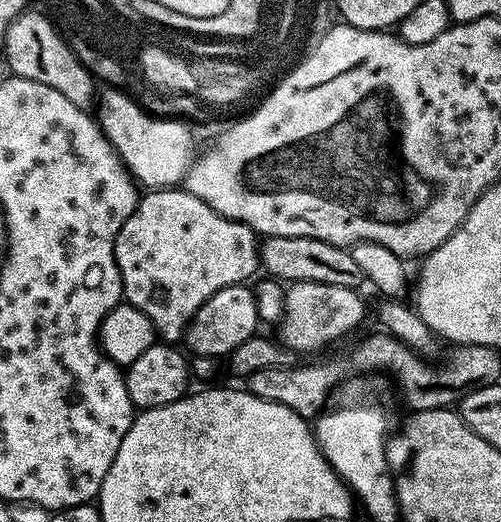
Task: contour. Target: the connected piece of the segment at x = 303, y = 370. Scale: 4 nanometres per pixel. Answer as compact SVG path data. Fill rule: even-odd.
M380 331L377 337L368 337L361 345L353 347L352 354L348 357L348 365L344 361L328 361L325 365L297 363L266 367L262 371L254 371L247 377L246 388L249 393L258 395L258 399L266 399L270 403L282 403L282 407L290 407L290 411L294 411L302 418L315 419L325 412L332 388L339 383L340 377L347 375L348 369L358 375L368 375L368 367L375 367L378 371L378 363L388 361L388 357L390 357L390 335Z

